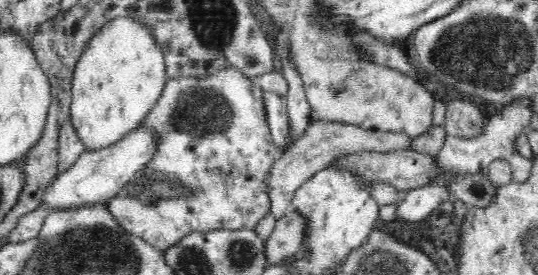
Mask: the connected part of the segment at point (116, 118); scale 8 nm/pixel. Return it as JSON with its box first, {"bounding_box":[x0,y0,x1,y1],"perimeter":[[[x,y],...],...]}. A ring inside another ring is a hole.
{"bounding_box":[69,16,168,150],"perimeter":[[[116,16],[86,40],[75,62],[69,115],[87,150],[108,146],[138,128],[162,94],[168,76],[165,59],[147,20]]]}

